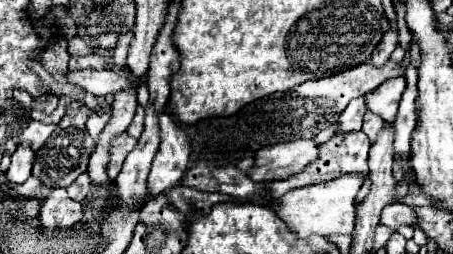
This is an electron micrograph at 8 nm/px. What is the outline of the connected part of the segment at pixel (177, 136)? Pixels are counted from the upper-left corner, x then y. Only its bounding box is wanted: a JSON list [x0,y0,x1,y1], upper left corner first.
[148,113,190,197]

